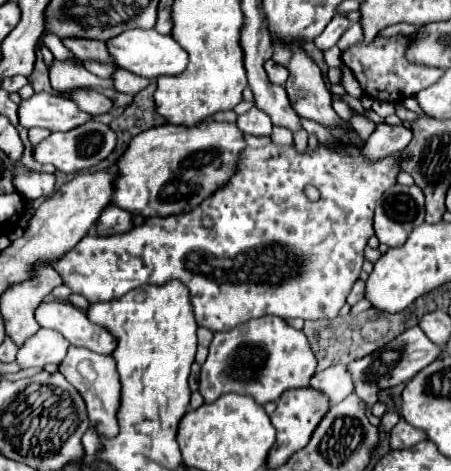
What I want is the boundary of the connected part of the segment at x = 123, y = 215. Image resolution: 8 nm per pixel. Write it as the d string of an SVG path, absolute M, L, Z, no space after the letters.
M108 206L102 214L102 218L98 218L96 222L96 232L100 236L112 236L112 234L120 234L120 232L128 232L132 230L132 214L118 208L118 206Z

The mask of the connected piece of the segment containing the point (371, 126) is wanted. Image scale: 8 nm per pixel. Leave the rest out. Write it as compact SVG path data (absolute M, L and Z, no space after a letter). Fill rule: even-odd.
M355 113L350 119L350 124L358 133L359 138L363 143L367 141L371 133L375 130L376 124L367 117Z

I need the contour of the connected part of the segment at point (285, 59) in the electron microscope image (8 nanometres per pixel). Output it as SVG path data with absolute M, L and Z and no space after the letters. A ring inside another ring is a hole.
M274 46L272 60L288 70L290 76L288 76L288 82L286 82L286 92L288 92L288 98L290 98L294 110L302 118L314 120L314 122L318 122L322 126L328 126L328 128L334 128L334 126L346 128L346 122L332 108L332 94L324 84L324 76L320 72L320 68L308 58L308 54L300 46Z

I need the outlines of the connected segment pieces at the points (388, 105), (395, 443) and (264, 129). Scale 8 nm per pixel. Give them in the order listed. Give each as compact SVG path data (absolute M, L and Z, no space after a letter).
M374 100L371 108L382 118L386 118L387 116L395 113L395 104L392 102Z
M402 416L398 420L398 424L392 428L390 432L390 448L398 450L398 448L412 448L414 444L422 442L426 438L424 430L418 430L414 426L410 426Z
M256 108L238 116L238 126L240 126L240 130L244 130L246 134L252 134L252 136L270 136L272 134L272 122L268 120L268 116L262 110L256 110Z

